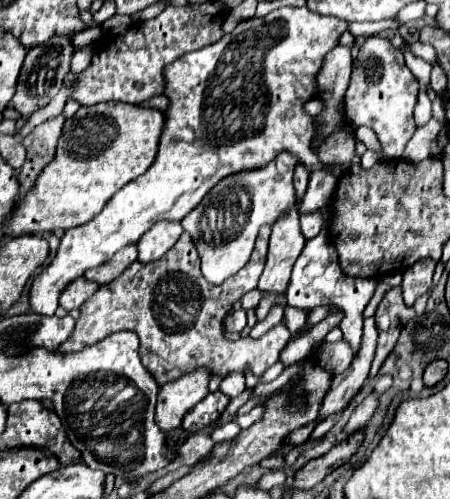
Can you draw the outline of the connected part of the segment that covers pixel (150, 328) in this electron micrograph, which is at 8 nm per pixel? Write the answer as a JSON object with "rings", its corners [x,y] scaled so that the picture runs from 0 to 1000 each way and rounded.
{"rings":[[[596,451],[582,455],[556,523],[520,555],[511,555],[511,563],[471,571],[449,555],[440,503],[427,475],[409,463],[396,487],[360,519],[338,527],[298,523],[267,555],[222,571],[218,583],[178,615],[169,659],[129,695],[129,703],[169,707],[227,683],[249,663],[280,659],[307,667],[316,723],[360,723],[360,772],[449,735],[467,739],[467,747],[489,760],[511,747],[547,747],[547,739],[556,739],[569,756],[582,756],[582,747],[618,723],[618,711],[636,695],[649,667],[631,651],[604,655],[569,683],[502,683],[493,667],[498,635],[511,627],[520,599],[533,599],[573,571],[591,527],[600,467],[604,459]]]}

